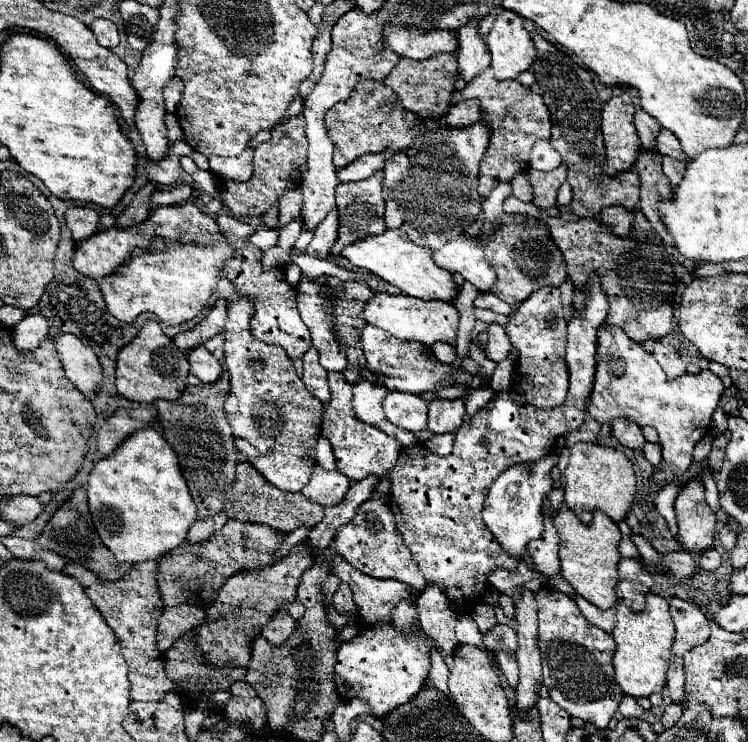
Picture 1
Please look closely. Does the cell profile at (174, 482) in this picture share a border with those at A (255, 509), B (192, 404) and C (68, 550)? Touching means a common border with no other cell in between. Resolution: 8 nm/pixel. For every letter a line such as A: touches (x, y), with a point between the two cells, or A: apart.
A: apart
B: touches (181, 472)
C: touches (97, 531)

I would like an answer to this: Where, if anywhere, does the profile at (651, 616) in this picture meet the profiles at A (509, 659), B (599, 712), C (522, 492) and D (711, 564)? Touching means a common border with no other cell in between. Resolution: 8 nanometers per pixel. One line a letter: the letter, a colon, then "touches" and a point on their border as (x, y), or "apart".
A: apart
B: touches (613, 665)
C: apart
D: apart

